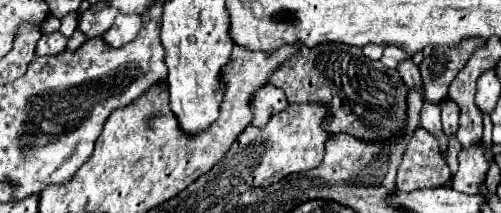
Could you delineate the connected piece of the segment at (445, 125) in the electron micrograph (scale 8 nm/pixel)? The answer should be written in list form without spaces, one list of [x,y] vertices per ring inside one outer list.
[[[444,99],[440,103],[440,109],[442,109],[442,129],[444,129],[444,133],[446,135],[456,133],[456,129],[458,129],[458,113],[460,113],[456,103],[452,99]]]

